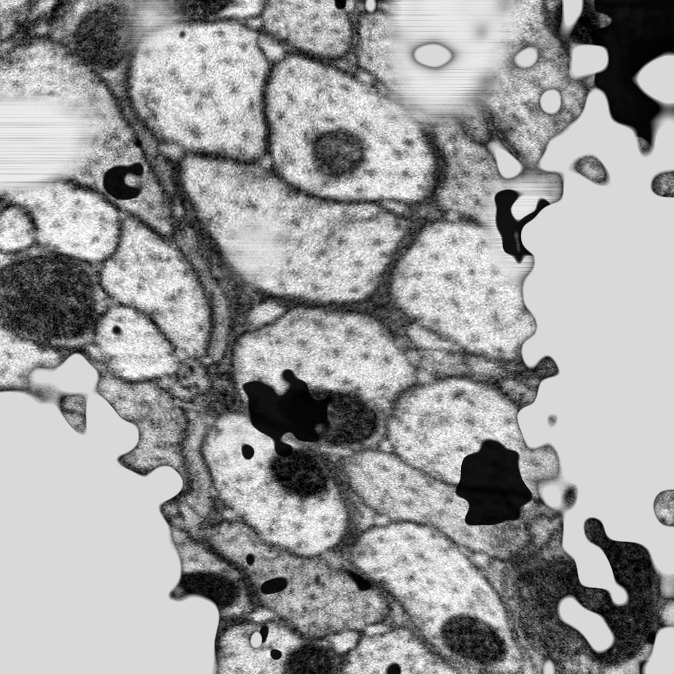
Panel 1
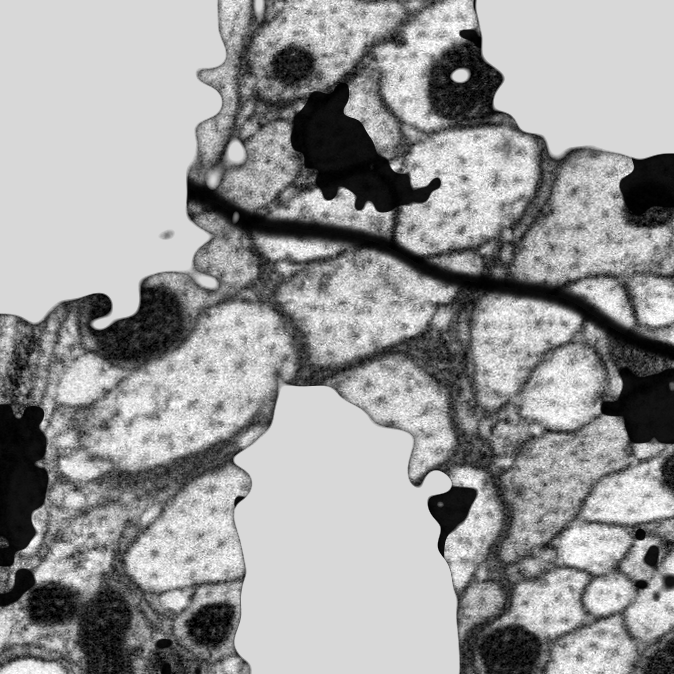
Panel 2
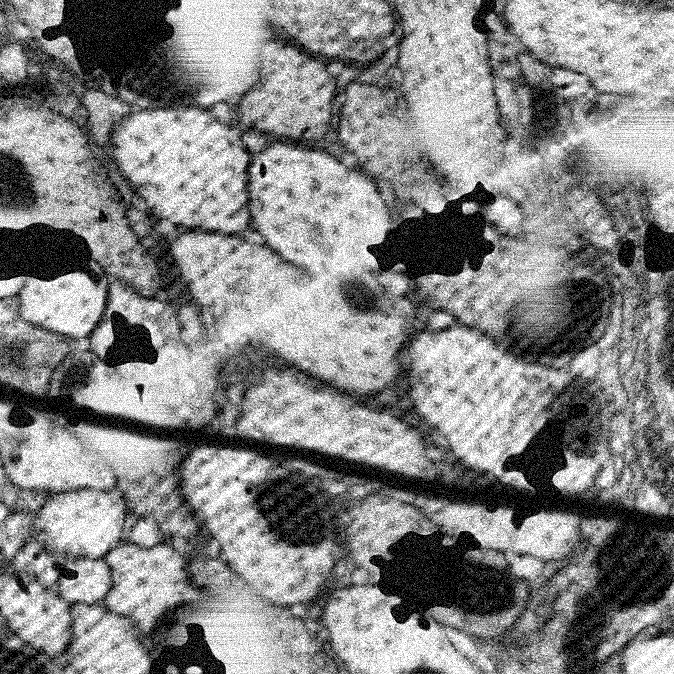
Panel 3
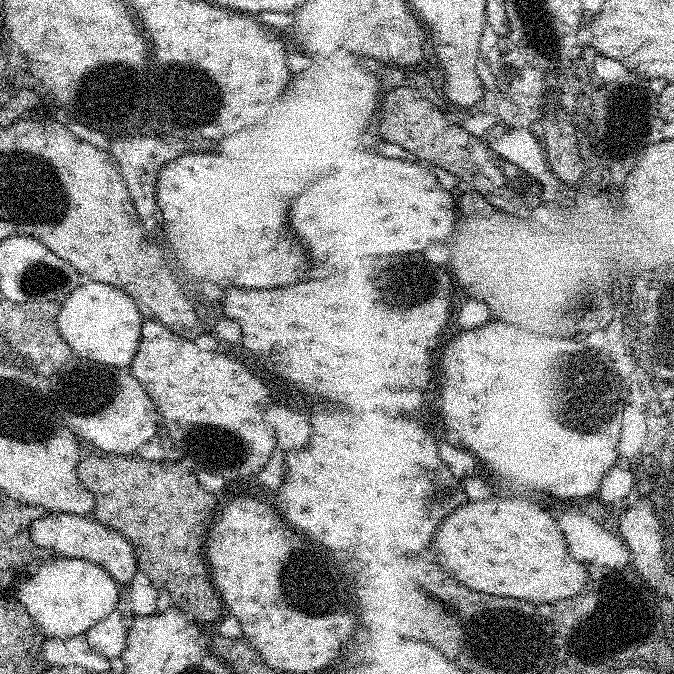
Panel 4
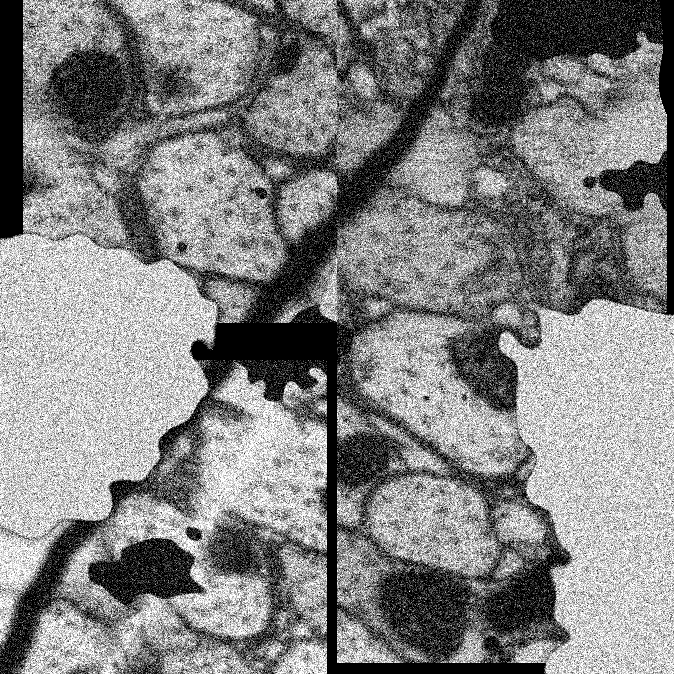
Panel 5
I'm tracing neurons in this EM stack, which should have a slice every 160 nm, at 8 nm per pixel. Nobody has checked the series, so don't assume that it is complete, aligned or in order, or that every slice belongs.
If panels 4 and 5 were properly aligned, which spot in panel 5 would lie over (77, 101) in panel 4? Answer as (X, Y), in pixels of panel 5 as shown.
(41, 85)

